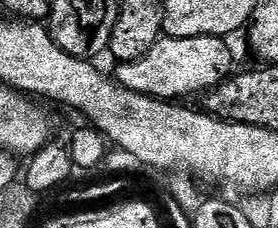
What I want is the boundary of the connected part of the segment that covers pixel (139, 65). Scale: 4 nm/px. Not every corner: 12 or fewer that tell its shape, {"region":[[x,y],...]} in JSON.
{"region":[[162,36],[117,84],[189,99],[234,72],[224,37]]}

